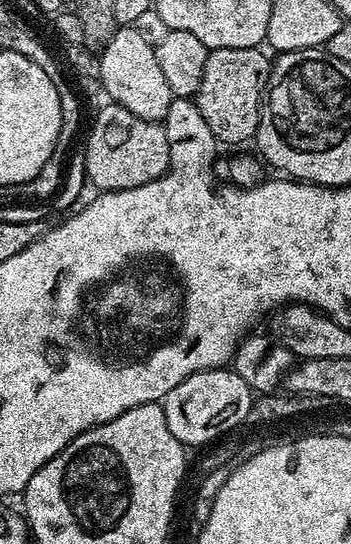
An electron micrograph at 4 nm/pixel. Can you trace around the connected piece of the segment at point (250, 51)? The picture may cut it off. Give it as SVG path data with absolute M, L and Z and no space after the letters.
M259 47L208 50L205 73L201 73L201 85L193 96L193 102L197 105L197 109L201 109L201 117L205 117L205 125L209 125L213 137L220 144L243 143L246 139L247 142L254 140L255 130L259 125L259 106L265 101L263 86L266 85L267 79L269 83L273 75L273 63L270 58L267 60L266 54L268 55L268 52Z

